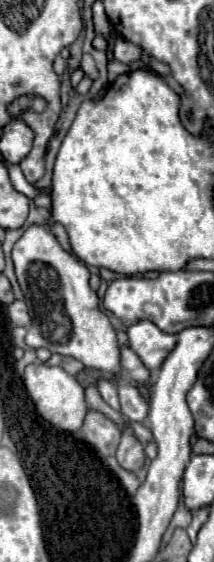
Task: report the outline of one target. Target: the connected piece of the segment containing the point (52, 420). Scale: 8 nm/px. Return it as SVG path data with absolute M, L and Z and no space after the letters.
M28 365L24 375L24 389L30 395L30 399L34 401L36 413L50 425L54 425L60 431L68 431L74 433L82 427L84 415L88 411L88 405L84 401L84 387L72 377L68 375L62 367L48 367L48 365Z

